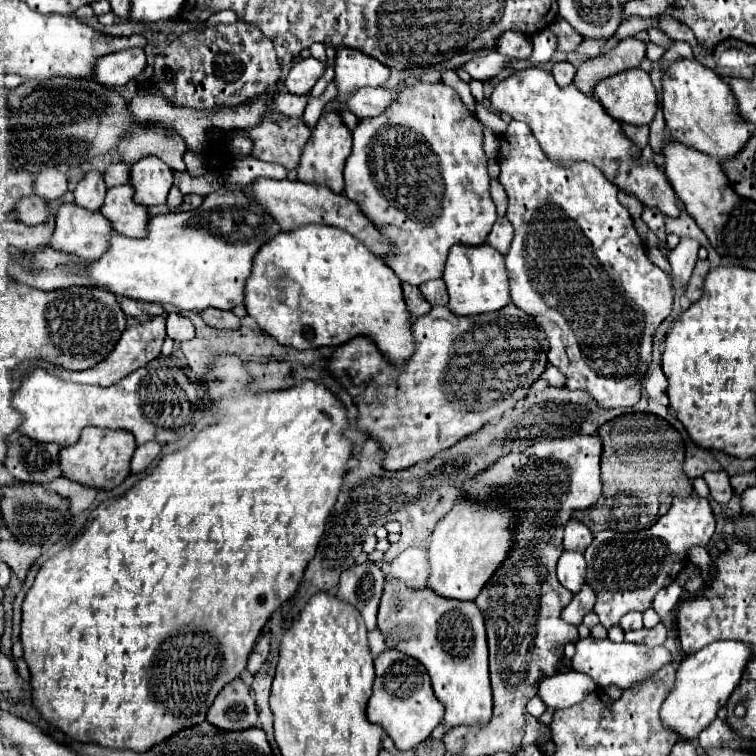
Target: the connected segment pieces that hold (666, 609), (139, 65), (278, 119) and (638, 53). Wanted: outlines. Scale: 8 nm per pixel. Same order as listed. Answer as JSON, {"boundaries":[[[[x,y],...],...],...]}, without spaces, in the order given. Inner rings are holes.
{"boundaries":[[[[672,581],[668,587],[664,587],[664,589],[658,591],[658,595],[656,595],[654,603],[652,603],[654,611],[656,611],[660,617],[668,615],[668,613],[674,611],[674,607],[678,605],[680,595],[682,595],[682,587],[678,585],[678,581]]],[[[126,49],[98,59],[94,79],[106,87],[126,85],[146,69],[144,49]]],[[[272,85],[268,91],[264,91],[262,95],[254,97],[254,99],[264,101],[266,107],[268,107],[268,111],[262,115],[262,119],[260,119],[260,123],[256,127],[246,129],[248,137],[252,139],[252,153],[250,153],[250,157],[260,159],[260,161],[280,163],[286,169],[296,169],[300,165],[300,155],[302,155],[302,149],[304,149],[306,141],[312,135],[312,129],[304,123],[302,117],[288,117],[288,115],[284,115],[284,113],[280,113],[280,111],[276,111],[276,109],[270,107],[274,95],[278,95],[278,93],[280,93],[280,89],[276,85]]],[[[624,39],[616,49],[612,49],[606,55],[598,55],[594,59],[588,59],[582,63],[576,71],[574,85],[584,95],[594,95],[594,87],[598,81],[616,75],[620,71],[628,71],[634,67],[640,67],[640,61],[646,57],[646,43],[640,39]]]]}

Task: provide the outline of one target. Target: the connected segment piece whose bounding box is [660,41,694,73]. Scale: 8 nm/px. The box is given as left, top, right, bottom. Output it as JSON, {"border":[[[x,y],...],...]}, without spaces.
{"border":[[[684,41],[675,42],[673,46],[664,53],[664,57],[662,57],[662,61],[660,61],[660,71],[664,73],[664,67],[668,67],[670,61],[676,61],[676,59],[680,58],[694,59],[692,48]]]}

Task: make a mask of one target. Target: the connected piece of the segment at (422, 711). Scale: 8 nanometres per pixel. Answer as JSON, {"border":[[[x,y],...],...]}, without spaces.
{"border":[[[386,649],[374,661],[376,679],[374,679],[374,693],[368,701],[368,721],[380,723],[382,729],[392,737],[398,749],[414,749],[422,741],[426,741],[432,729],[442,721],[444,705],[436,699],[428,671],[416,659],[398,649]]]}

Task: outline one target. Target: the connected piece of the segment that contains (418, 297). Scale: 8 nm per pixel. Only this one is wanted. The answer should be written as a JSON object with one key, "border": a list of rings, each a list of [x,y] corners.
{"border":[[[404,283],[402,289],[404,289],[404,299],[406,299],[406,305],[408,305],[408,311],[410,311],[410,315],[414,319],[424,315],[424,313],[428,313],[432,309],[432,305],[424,299],[424,295],[420,293],[418,287],[414,287],[410,283]]]}

